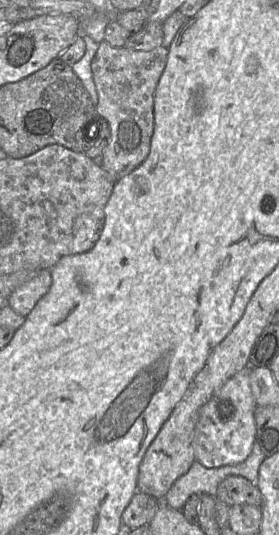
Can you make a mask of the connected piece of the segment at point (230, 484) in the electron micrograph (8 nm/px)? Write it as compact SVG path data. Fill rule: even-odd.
M228 476L218 486L216 498L228 506L253 505L262 508L262 494L258 487L242 476Z

